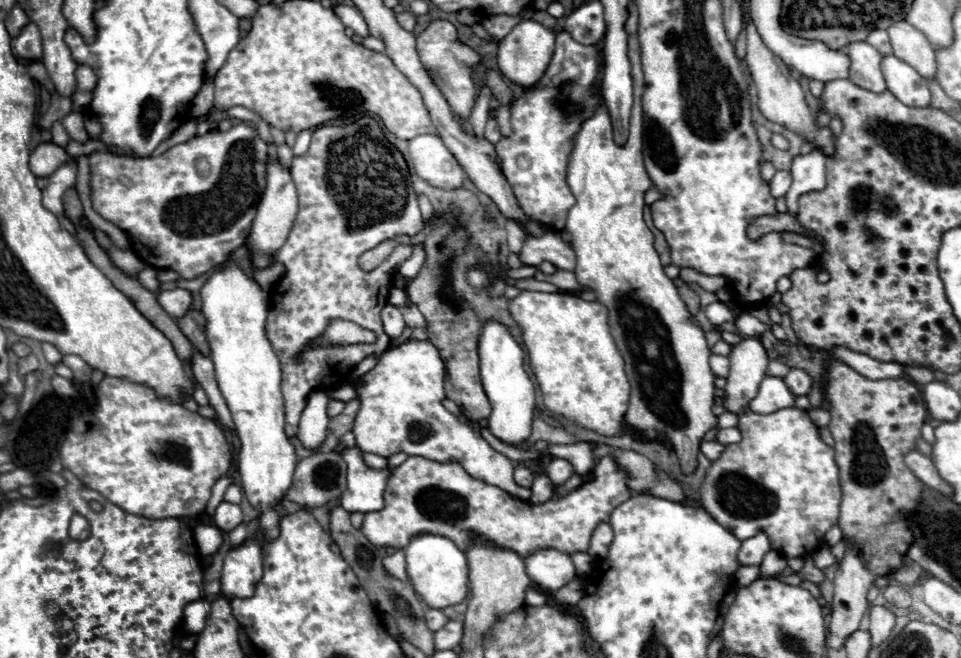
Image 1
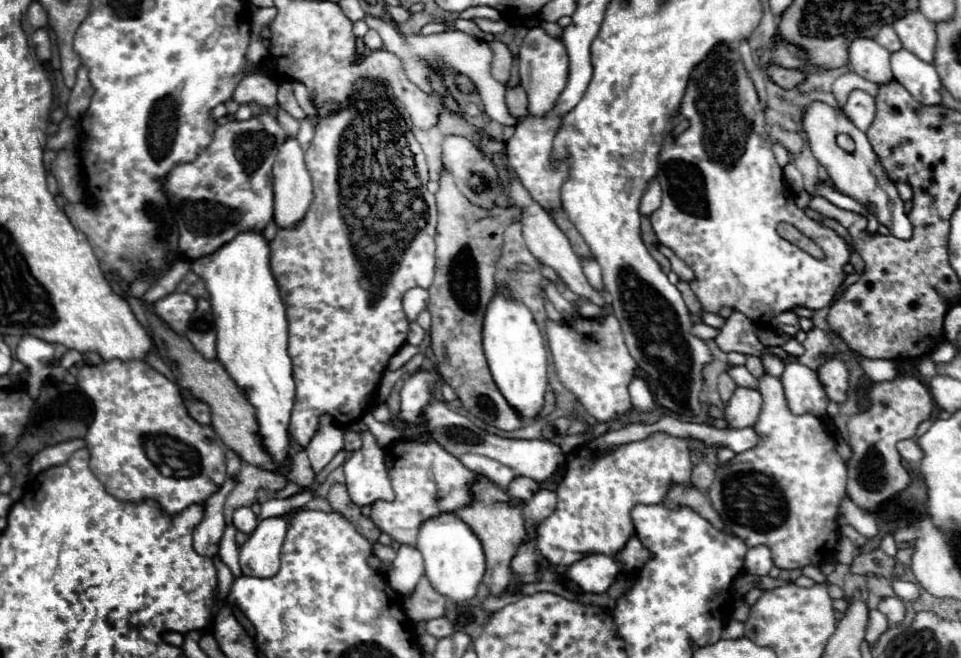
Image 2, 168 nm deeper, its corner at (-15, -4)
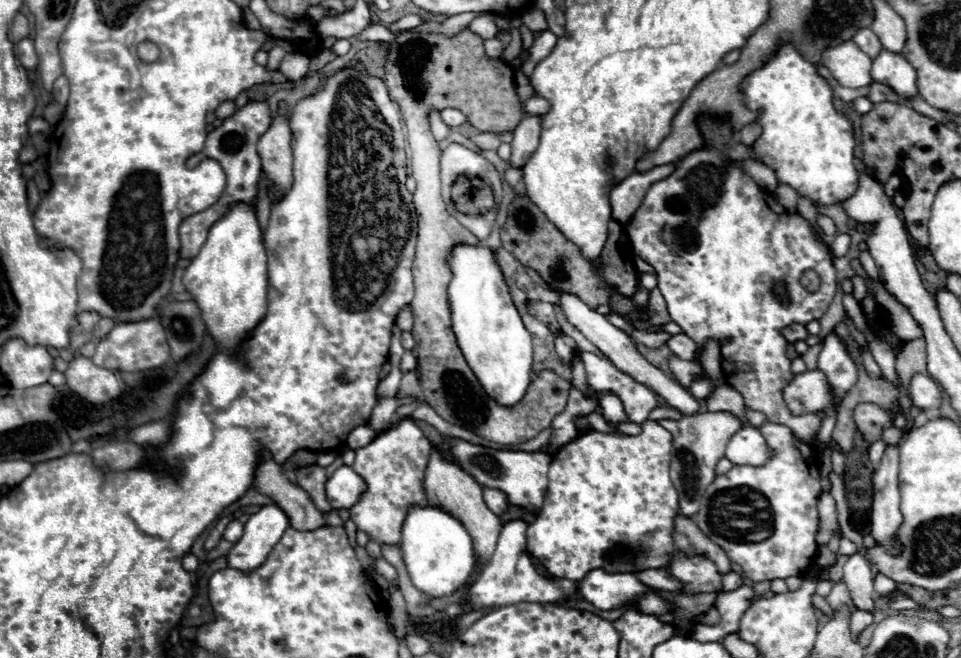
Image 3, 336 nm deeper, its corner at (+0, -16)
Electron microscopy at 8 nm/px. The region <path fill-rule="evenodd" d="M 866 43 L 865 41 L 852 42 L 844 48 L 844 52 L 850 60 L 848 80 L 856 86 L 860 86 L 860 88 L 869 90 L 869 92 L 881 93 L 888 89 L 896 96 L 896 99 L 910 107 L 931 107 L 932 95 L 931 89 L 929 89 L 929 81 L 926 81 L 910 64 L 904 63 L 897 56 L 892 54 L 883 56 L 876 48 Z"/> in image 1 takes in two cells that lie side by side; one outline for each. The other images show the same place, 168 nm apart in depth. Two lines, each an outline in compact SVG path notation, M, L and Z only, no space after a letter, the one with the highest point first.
M865 41L852 42L844 48L850 60L847 79L869 92L885 92L886 79L881 70L883 55L866 43Z
M883 56L881 70L886 79L887 89L896 99L915 108L931 107L931 89L929 81L920 76L910 64L906 64L897 56Z

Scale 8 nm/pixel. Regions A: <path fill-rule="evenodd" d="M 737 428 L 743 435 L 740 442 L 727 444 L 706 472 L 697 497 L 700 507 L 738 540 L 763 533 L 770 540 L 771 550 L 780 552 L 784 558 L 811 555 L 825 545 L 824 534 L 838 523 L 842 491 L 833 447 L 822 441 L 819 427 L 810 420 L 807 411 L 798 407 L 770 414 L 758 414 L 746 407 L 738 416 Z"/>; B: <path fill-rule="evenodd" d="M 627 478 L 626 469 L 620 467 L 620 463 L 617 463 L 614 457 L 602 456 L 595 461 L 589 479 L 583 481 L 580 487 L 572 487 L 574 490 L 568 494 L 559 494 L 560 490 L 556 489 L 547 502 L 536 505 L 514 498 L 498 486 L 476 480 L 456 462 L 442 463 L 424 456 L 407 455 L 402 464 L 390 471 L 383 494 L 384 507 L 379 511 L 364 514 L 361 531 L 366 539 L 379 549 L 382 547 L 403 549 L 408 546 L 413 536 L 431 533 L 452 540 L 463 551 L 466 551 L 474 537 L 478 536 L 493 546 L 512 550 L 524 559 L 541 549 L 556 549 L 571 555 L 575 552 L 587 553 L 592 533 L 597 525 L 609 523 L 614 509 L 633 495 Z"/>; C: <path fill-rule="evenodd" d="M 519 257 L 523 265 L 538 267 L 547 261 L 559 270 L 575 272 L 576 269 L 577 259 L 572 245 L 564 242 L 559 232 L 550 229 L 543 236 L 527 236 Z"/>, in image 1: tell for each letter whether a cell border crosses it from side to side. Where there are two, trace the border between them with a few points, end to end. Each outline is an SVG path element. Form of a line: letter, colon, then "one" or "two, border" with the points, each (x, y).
A: one
B: one
C: one

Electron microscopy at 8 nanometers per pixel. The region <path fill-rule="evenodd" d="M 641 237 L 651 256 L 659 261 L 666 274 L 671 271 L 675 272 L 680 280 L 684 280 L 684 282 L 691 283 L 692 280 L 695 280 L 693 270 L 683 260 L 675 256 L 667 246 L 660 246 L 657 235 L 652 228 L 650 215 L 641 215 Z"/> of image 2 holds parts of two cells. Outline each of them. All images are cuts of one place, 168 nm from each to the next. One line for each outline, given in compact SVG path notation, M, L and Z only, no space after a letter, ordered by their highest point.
M641 215L641 237L643 243L645 243L649 249L651 256L653 256L655 260L659 261L659 264L661 264L661 267L663 267L664 272L669 274L669 272L672 271L671 261L668 260L665 254L660 252L661 246L657 235L652 228L650 215Z
M661 246L660 252L667 256L668 260L671 261L671 269L672 272L675 272L677 276L679 276L680 280L684 280L684 282L691 283L692 280L695 280L695 274L683 260L679 259L672 250L667 248L667 246Z

